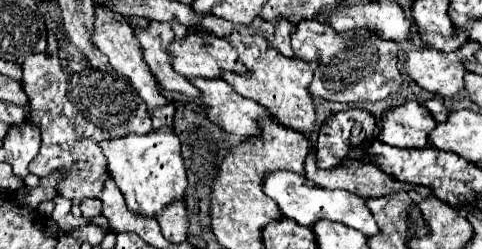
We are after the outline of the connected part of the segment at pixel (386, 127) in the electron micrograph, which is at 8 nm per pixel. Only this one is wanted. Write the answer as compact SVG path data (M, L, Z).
M408 101L400 107L394 107L386 111L380 119L382 131L378 139L400 149L428 147L428 131L436 127L430 111L416 101Z

